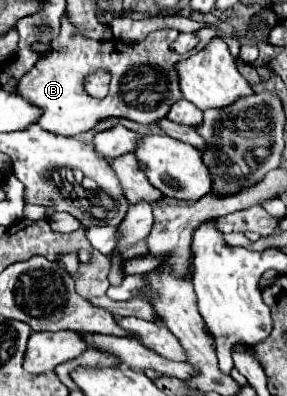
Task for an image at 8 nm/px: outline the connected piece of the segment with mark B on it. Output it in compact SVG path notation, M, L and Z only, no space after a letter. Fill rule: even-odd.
M67 16L61 18L61 34L59 34L59 50L51 52L47 58L39 60L35 68L21 78L17 84L17 94L33 102L43 110L43 116L39 120L39 126L43 126L49 132L61 134L61 136L75 136L87 130L93 130L101 120L105 118L127 118L145 126L157 124L161 118L169 114L169 106L173 102L181 100L181 90L179 90L179 78L177 78L177 62L189 58L190 55L203 50L213 38L225 40L229 46L233 58L239 54L239 36L223 32L223 30L213 30L213 28L203 28L199 30L201 42L187 54L179 56L169 50L169 44L177 38L177 30L171 28L161 28L151 32L145 40L127 44L127 42L113 42L113 40L89 40L83 36L73 34L75 28L69 24ZM93 68L109 68L111 72L111 84L109 84L109 94L103 100L91 98L83 82L87 74Z

